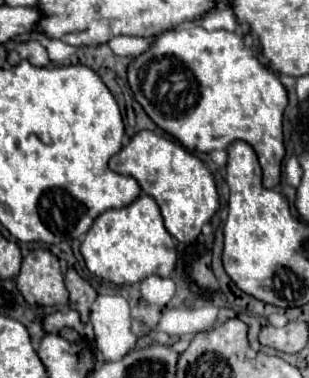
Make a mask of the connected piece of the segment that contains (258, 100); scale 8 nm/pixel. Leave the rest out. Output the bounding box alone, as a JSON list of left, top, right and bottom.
[128,25,288,189]

